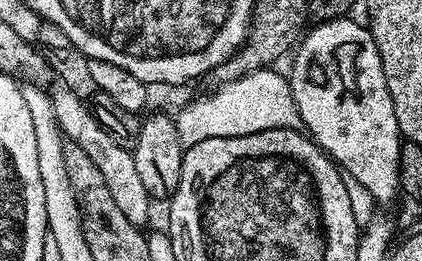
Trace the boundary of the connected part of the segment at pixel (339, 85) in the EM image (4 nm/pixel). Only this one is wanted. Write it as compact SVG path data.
M354 18L324 20L313 25L301 37L298 57L288 71L292 98L298 107L305 131L315 144L344 170L346 176L356 178L366 188L374 188L375 201L382 202L393 192L399 191L398 159L404 137L398 131L396 110L392 106L392 94L388 94L388 82L384 78L384 66L380 62L380 50L365 23L357 24Z

